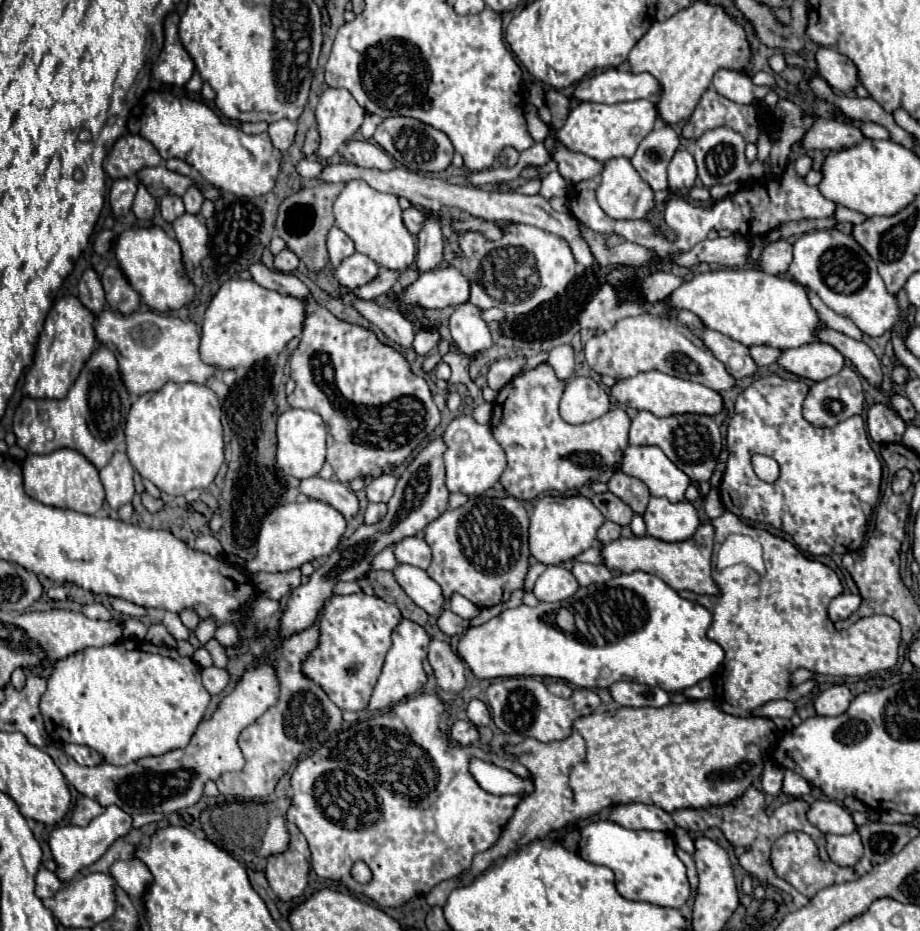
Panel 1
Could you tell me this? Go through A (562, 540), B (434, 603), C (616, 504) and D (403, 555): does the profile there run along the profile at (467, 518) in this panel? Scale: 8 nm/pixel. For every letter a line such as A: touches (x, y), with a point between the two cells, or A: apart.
A: touches (528, 546)
B: touches (437, 583)
C: apart
D: touches (430, 550)

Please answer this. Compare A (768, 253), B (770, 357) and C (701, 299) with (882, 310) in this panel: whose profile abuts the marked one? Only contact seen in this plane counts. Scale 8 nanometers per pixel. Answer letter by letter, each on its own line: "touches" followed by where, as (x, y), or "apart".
A: touches (792, 257)
B: apart
C: touches (797, 281)

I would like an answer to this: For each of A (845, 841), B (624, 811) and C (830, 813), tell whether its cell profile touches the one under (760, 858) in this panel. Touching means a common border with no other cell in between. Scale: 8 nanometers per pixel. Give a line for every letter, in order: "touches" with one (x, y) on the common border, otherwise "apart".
A: touches (825, 847)
B: touches (672, 819)
C: touches (810, 822)

